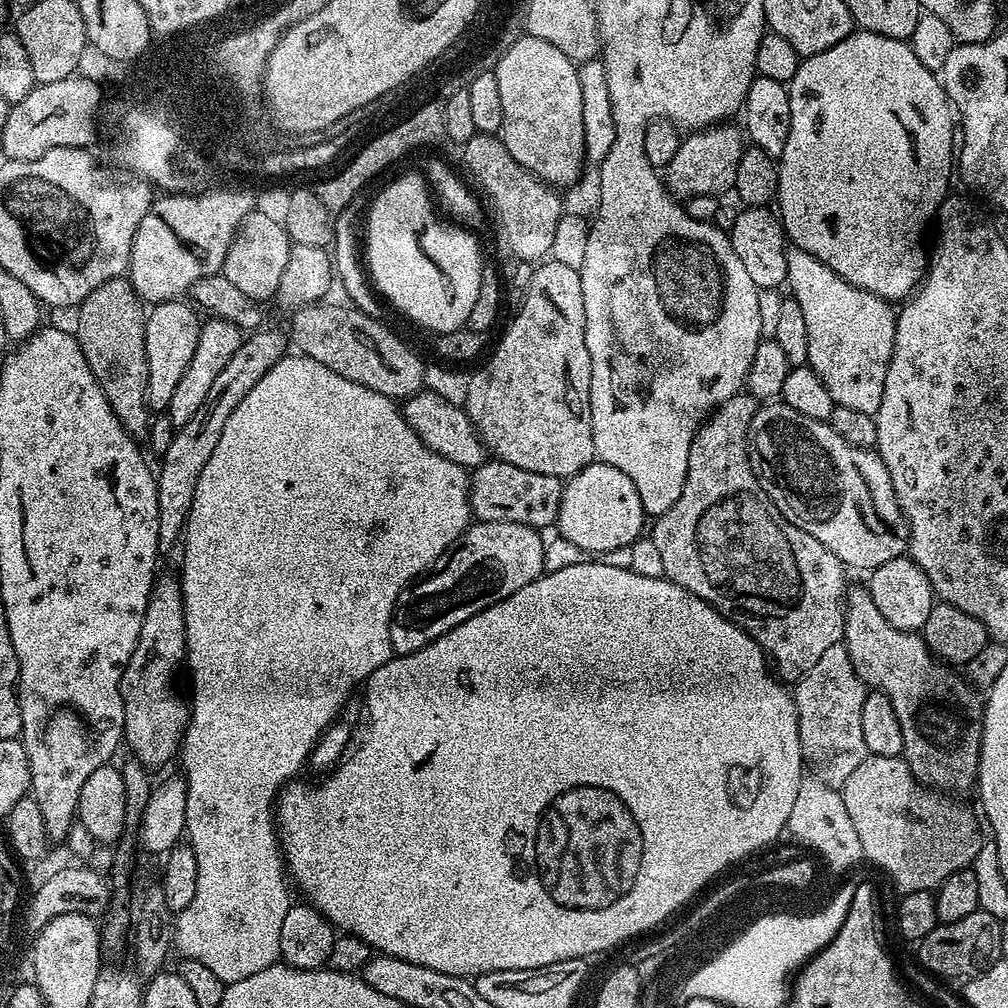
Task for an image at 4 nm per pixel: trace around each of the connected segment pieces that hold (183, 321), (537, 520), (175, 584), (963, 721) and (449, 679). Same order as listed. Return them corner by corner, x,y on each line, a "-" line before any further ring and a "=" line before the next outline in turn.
183,299
166,300
155,305
147,313
146,326
146,358
148,359
148,395
149,409
167,409
174,389
182,374
186,374
186,366
190,366
190,358
194,358
194,346
198,346
198,334
202,323
197,309
=
495,458
471,469
468,481
468,500
476,520
486,522
518,522
537,530
552,528
562,506
565,481
550,474
534,474
534,470
522,470
522,466
510,466
510,462
=
161,575
159,579
152,585
152,593
148,596
148,605
146,606
146,614
144,615
144,621
142,622
142,630
138,634
138,642
134,646
134,654
130,658
130,662
124,667
124,673
120,679
120,693
122,694
122,702
124,703
124,739
123,743
128,744
128,748
133,757
139,760
146,769
154,770
154,768
160,768
167,760
177,759
178,753
181,751
184,742
184,731
188,729
190,723
190,704
184,696
180,693
180,676
182,680
182,673
186,668
186,657
188,651
186,650
186,618
184,617
184,595
180,589
179,579
175,575
164,576
=
867,587
850,588
843,597
842,642
865,685
890,698
890,706
898,714
898,726
902,726
903,760
925,788
944,794
971,793
982,746
984,700
981,693
961,673
959,676
955,667
932,655
923,635
890,626
878,606
874,606
=
587,562
587,563
584,563
584,564
580,564
580,565
574,565
574,566
569,566
569,567
567,567
567,568
566,568
566,569
564,569
564,570
554,570
554,571
553,571
553,572
547,572
547,571
545,571
545,573
544,573
544,575
543,575
543,576
539,576
539,578
537,578
537,579
536,579
536,580
535,580
535,581
534,581
534,582
530,582
530,583
529,583
529,584
527,584
527,585
526,585
526,586
522,586
522,590
514,590
514,594
510,594
510,598
502,598
502,599
501,599
501,600
499,600
499,601
498,601
498,602
494,602
494,606
490,606
490,607
489,607
489,608
487,608
487,609
486,609
486,610
482,610
482,611
481,611
481,612
479,612
479,613
478,613
478,614
474,614
474,618
466,618
466,622
462,622
462,626
454,626
454,630
446,630
446,634
442,634
442,638
434,638
434,642
430,642
430,643
429,643
429,644
427,644
427,645
426,645
426,646
422,646
422,650
414,650
414,654
406,654
406,655
405,655
405,656
397,656
397,655
393,655
393,657
392,657
392,659
390,659
390,660
387,660
387,661
386,661
386,662
385,662
385,663
384,663
384,664
383,664
383,665
382,665
382,666
378,666
378,670
374,670
374,674
373,674
373,675
372,675
372,676
369,676
369,677
368,677
368,679
367,679
367,681
366,681
366,689
367,689
367,688
368,688
368,712
367,712
367,708
366,708
366,720
367,720
367,716
368,716
368,749
366,749
366,750
365,750
365,752
356,752
356,751
353,751
353,752
352,752
352,753
351,753
351,755
349,755
349,756
348,756
348,757
347,757
347,759
345,759
345,760
344,760
344,761
343,761
343,762
341,762
341,763
339,763
339,764
337,764
337,765
336,765
336,767
335,767
335,768
333,768
333,769
332,769
332,771
331,771
331,773
330,773
330,774
328,774
328,775
325,775
325,776
324,776
324,777
323,777
323,779
321,779
321,780
324,780
324,781
322,781
322,782
321,782
321,784
303,784
303,782
302,782
302,781
300,781
300,778
296,778
296,779
293,779
293,780
292,780
292,781
291,781
291,782
289,782
289,783
287,783
287,784
285,784
285,785
284,785
284,787
283,787
283,788
281,788
281,789
280,789
280,795
279,795
279,796
277,796
277,797
276,797
276,806
275,806
275,809
274,809
274,815
275,815
275,817
276,817
276,823
277,823
277,825
278,825
278,835
279,835
279,838
280,838
280,850
281,850
281,852
283,852
283,853
284,853
284,863
285,863
285,865
286,865
286,872
287,872
287,875
288,875
288,876
289,876
289,877
290,877
290,880
291,880
291,883
292,883
292,884
293,884
293,885
295,885
295,887
296,887
296,884
297,884
297,886
298,886
298,887
300,887
300,892
301,892
301,894
302,894
302,895
304,895
304,896
301,896
301,897
303,897
303,899
304,899
304,900
305,900
305,901
307,901
307,903
309,903
309,904
311,904
311,905
312,905
312,907
314,907
314,908
317,908
317,910
319,910
319,912
321,912
321,914
322,914
322,915
323,915
323,916
325,916
325,917
326,917
326,918
327,918
327,919
328,919
328,920
329,920
329,922
331,922
331,924
332,924
332,926
333,926
333,928
335,928
335,929
337,929
337,930
339,930
339,931
340,931
340,932
341,932
341,933
344,933
344,934
347,934
347,935
350,935
350,936
357,936
357,937
358,937
358,938
362,938
362,942
366,942
366,943
367,943
367,944
368,944
368,945
370,945
370,946
371,946
371,947
372,947
372,949
373,949
373,950
375,950
375,951
376,951
376,952
377,952
377,953
380,953
380,954
383,954
383,955
386,955
386,956
393,956
393,957
394,957
394,958
402,958
402,959
403,959
403,960
405,960
405,961
406,961
406,962
414,962
414,966
426,966
426,967
427,967
427,968
429,968
429,969
430,969
430,970
438,970
438,971
439,971
439,972
441,972
441,973
442,973
442,974
450,974
450,975
451,975
451,976
463,976
463,977
465,977
465,978
475,978
475,977
478,977
478,976
481,976
481,975
482,975
482,974
486,974
486,973
487,973
487,972
493,972
493,971
494,971
494,970
534,970
534,969
535,969
535,968
541,968
541,967
542,967
542,966
550,966
550,965
551,965
551,964
553,964
553,963
554,963
554,962
566,962
566,961
567,961
567,960
578,960
578,961
583,961
583,960
584,960
584,959
585,959
585,957
584,957
584,956
592,956
592,955
594,955
594,954
595,954
595,952
604,952
604,951
606,951
606,950
607,950
607,948
612,948
612,947
613,947
613,949
615,949
615,948
616,948
616,947
617,947
617,946
619,946
619,945
620,945
620,943
621,943
621,942
622,942
622,938
623,938
623,936
629,936
629,935
630,935
630,933
632,933
632,932
635,932
635,933
639,933
639,930
641,930
641,928
648,928
648,926
649,926
649,925
651,925
651,924
652,924
652,923
653,923
653,922
657,922
657,921
661,921
661,917
663,917
663,916
664,916
664,912
667,912
667,911
669,911
669,910
674,910
674,911
675,911
675,912
677,912
677,913
679,913
679,912
680,912
680,911
681,911
681,908
682,908
682,906
681,906
681,904
684,904
684,903
686,903
686,902
687,902
687,900
689,900
689,901
691,901
691,900
692,900
692,899
693,899
693,897
694,897
694,889
696,889
696,888
697,888
697,887
698,887
698,885
699,885
699,883
701,883
701,882
702,882
702,881
703,881
703,880
706,880
706,879
707,879
707,878
708,878
708,876
711,876
711,875
712,875
712,872
716,872
716,871
717,871
717,869
720,869
720,868
721,868
721,865
725,865
725,864
728,864
728,862
729,862
729,861
733,861
733,860
734,860
734,859
742,859
742,858
744,858
744,857
747,857
747,858
748,858
748,857
751,857
751,856
752,856
752,855
753,855
753,854
754,854
754,853
755,853
755,852
757,852
757,851
758,851
758,849
760,849
760,848
765,848
765,847
766,847
766,845
768,845
768,844
774,844
774,843
777,843
777,841
778,841
778,834
779,834
779,833
780,833
780,832
781,832
781,831
782,831
782,829
783,829
783,828
787,828
787,826
788,826
788,819
789,819
789,818
790,818
790,810
791,810
791,808
793,808
793,807
794,807
794,801
795,801
795,799
796,799
796,796
797,796
797,795
798,795
798,786
799,786
799,785
800,785
800,783
802,783
802,782
803,782
803,780
805,780
805,778
806,778
806,765
805,765
805,763
804,763
804,755
803,755
803,754
802,754
802,746
801,746
801,745
800,745
800,739
799,739
799,738
798,738
798,710
797,710
797,709
796,709
796,702
795,702
795,699
794,699
794,696
793,696
793,693
792,693
792,692
791,692
791,691
789,691
789,689
788,689
788,692
787,692
787,690
786,690
786,689
784,689
784,688
783,688
783,687
784,687
784,688
787,688
787,687
785,687
785,685
784,685
784,684
783,684
783,683
781,683
781,681
780,681
780,680
779,680
779,679
777,679
777,677
776,677
776,676
775,676
775,675
773,675
773,673
772,673
772,672
771,672
771,671
770,671
770,660
769,660
769,657
768,657
768,656
767,656
767,655
766,655
766,653
765,653
765,651
764,651
764,649
763,649
763,648
761,648
761,646
760,646
760,644
759,644
759,643
758,643
758,642
754,642
754,638
750,638
750,634
746,634
746,633
745,633
745,632
743,632
743,631
742,631
742,630
741,630
741,628
739,628
739,627
738,627
738,625
737,625
737,624
735,624
735,623
734,623
734,622
730,622
730,621
729,621
729,620
727,620
727,618
725,618
725,617
724,617
724,616
723,616
723,615
722,615
722,614
721,614
721,612
719,612
719,610
718,610
718,609
716,609
716,607
714,607
714,606
713,606
713,604
707,604
707,603
706,603
706,601
704,601
704,600
703,600
703,599
702,599
702,598
698,598
698,597
697,597
697,596
695,596
695,595
694,595
694,594
690,594
690,590
686,590
686,589
685,589
685,588
683,588
683,587
682,587
682,586
678,586
678,585
677,585
677,584
676,584
676,583
675,583
675,582
673,582
673,580
669,580
669,579
667,579
667,578
665,578
665,577
658,577
658,578
646,578
646,577
643,577
643,576
642,576
642,575
641,575
641,574
636,574
636,573
634,573
634,572
632,572
632,571
631,571
631,569
630,569
630,568
626,568
626,569
618,569
618,567
616,567
616,566
606,566
606,565
604,565
604,564
602,564
602,563
601,563
601,562
595,562
595,564
593,564
593,562

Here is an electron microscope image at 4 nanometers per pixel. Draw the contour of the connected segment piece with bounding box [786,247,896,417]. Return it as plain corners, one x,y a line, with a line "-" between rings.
793,247
787,253
788,279
791,299
798,302
802,310
802,319
806,321
806,350
808,351
807,367
822,378
822,386
830,390
833,405
862,410
862,414
875,417
878,406
882,406
882,386
886,386
886,370
890,366
890,358
894,350
894,334
896,333
896,312
889,301
876,296
872,292
862,290
846,278
834,274
830,266
818,262
814,254
806,254
800,248

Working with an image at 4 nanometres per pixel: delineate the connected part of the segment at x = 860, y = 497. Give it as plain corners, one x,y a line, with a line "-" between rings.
783,402
768,404
765,408
764,405
757,407
756,413
748,427
748,457
750,458
750,466
754,470
754,474
760,480
762,490
766,490
766,494
772,499
774,506
778,506
780,513
791,524
798,526
798,530
806,530
806,534
818,538
818,542
822,542
822,546
826,546
826,550
833,552
849,569
865,568
865,570
871,570
882,566
882,562
890,562
890,558
898,558
907,553
908,519
898,506
898,498
894,494
894,486
890,482
890,470
886,470
880,453
868,446
846,442
846,438
842,438
842,434
838,434
838,430
834,430
829,421
806,418
806,414
798,414
798,410
794,410
790,405

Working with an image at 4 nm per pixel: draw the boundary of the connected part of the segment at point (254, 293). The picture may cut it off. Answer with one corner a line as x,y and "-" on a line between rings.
257,210
251,212
240,223
240,229
236,231
236,237
230,242
230,250
224,259
222,275
230,278
230,283
246,298
257,302
272,300
278,290
278,282
282,282
282,273
286,270
286,258
290,258
290,250
293,243
288,238
288,231
283,223
262,214

